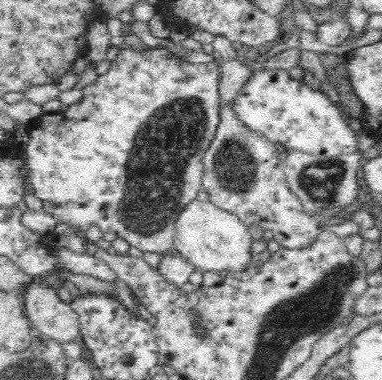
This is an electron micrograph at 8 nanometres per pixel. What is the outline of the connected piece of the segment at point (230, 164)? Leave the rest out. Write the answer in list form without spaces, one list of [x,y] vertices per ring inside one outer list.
[[[217,32],[213,37],[213,47],[216,56],[221,56],[222,60],[218,63],[220,78],[217,84],[218,93],[218,124],[213,141],[209,145],[201,166],[203,166],[203,179],[201,181],[204,191],[209,195],[209,202],[229,214],[233,214],[246,224],[247,227],[259,227],[272,238],[275,243],[287,249],[303,249],[309,247],[321,233],[323,225],[316,222],[313,216],[303,212],[299,200],[291,194],[291,190],[286,184],[286,178],[282,169],[283,165],[279,159],[276,145],[269,139],[243,139],[243,135],[255,135],[253,131],[239,116],[235,110],[235,99],[243,85],[253,77],[254,67],[246,66],[241,60],[236,60],[236,50],[231,44],[232,41],[223,34]]]

